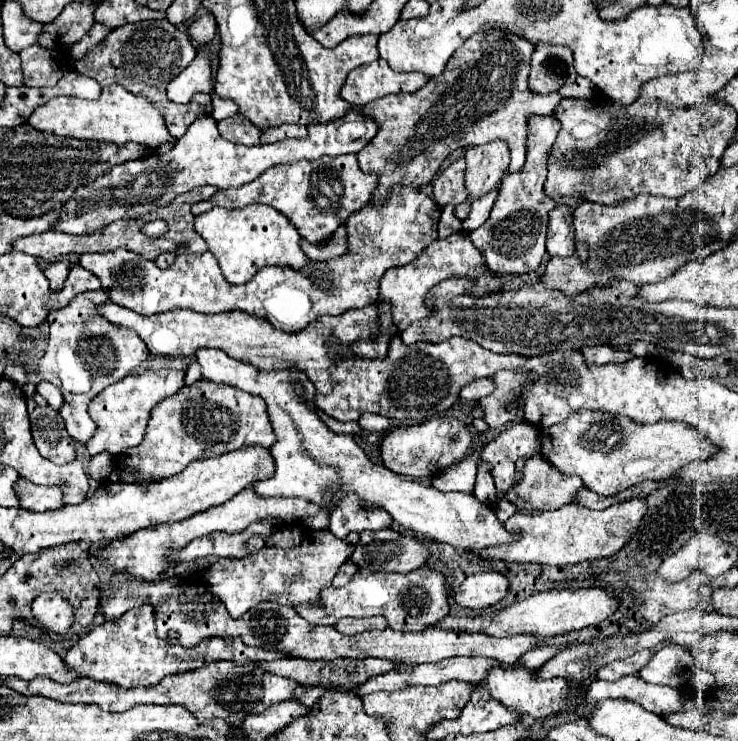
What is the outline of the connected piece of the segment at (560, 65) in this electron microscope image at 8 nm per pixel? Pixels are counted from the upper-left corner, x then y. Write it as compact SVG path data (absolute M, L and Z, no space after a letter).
M540 46L530 58L528 88L534 94L558 92L564 84L578 78L572 66L572 52L568 46Z

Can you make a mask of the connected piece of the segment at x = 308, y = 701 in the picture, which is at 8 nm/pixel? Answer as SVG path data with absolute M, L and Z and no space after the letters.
M312 686L310 690L306 690L302 696L296 696L294 700L296 702L300 702L302 706L306 706L306 708L312 708L324 694L328 692L328 688L322 688L322 686Z

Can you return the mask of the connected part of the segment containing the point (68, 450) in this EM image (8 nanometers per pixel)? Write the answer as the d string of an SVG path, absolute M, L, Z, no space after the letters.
M28 398L28 412L32 422L32 438L38 452L54 464L68 464L76 460L74 438L70 438L62 416L50 406L38 406Z

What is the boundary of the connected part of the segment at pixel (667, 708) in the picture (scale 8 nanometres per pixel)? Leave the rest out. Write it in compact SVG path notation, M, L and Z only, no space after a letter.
M624 676L616 682L606 682L606 680L594 680L588 690L588 704L584 706L584 716L592 714L592 708L596 702L604 698L622 698L622 700L632 700L638 702L642 708L654 714L664 714L664 712L676 712L680 710L680 698L678 690L670 686L658 686L658 684L648 684L638 676Z

